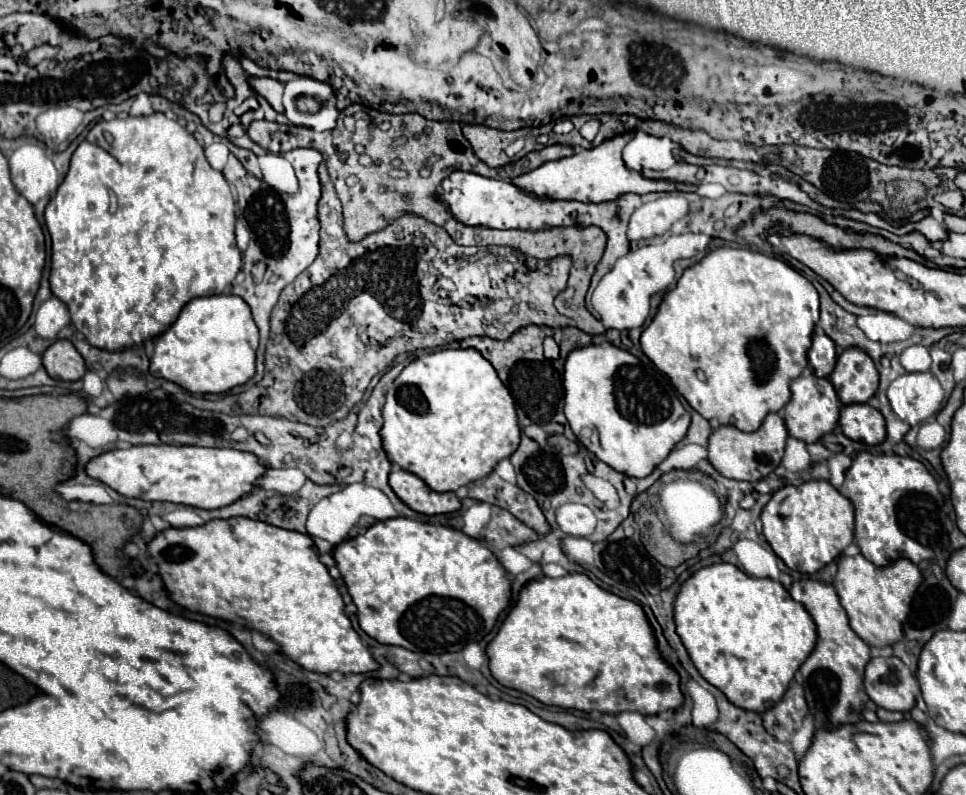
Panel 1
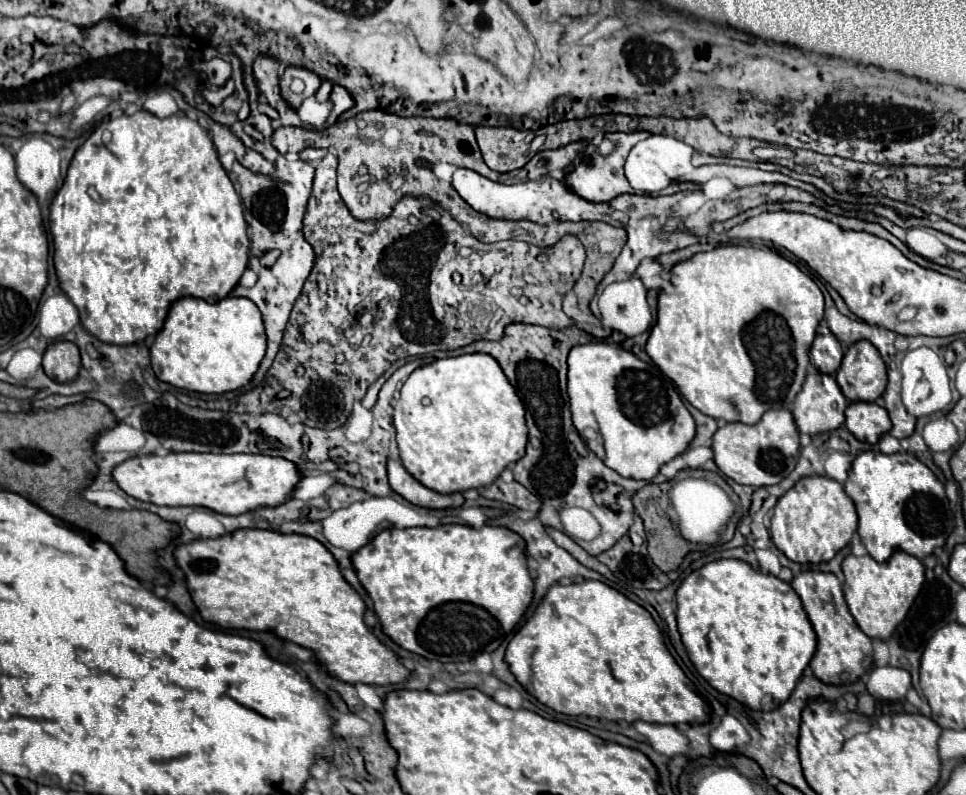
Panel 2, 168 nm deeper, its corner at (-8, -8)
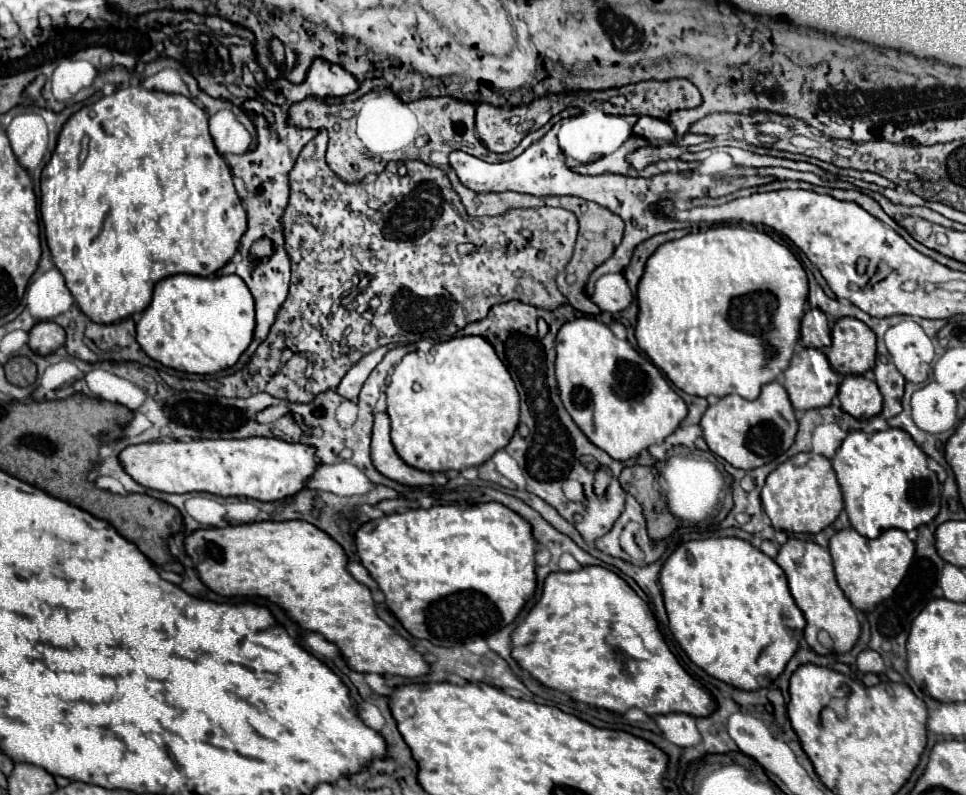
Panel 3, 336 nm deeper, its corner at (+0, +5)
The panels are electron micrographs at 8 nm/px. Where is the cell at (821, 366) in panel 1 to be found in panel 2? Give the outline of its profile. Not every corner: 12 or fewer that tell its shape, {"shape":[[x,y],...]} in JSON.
{"shape":[[817,335],[811,347],[813,365],[835,375],[843,345],[835,335]]}

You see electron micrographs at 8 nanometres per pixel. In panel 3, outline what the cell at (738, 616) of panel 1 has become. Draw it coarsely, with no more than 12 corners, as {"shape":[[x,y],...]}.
{"shape":[[741,538],[679,544],[659,572],[685,654],[771,684],[805,618]]}

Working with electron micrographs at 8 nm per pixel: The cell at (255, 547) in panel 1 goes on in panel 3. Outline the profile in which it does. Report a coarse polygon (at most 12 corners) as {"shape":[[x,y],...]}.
{"shape":[[305,520],[185,540],[219,596],[261,596],[357,672],[429,662]]}

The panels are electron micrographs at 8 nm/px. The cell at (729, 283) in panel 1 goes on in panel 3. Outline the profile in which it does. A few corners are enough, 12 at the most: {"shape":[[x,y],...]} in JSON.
{"shape":[[765,232],[665,242],[639,348],[683,392],[755,400],[807,274]]}

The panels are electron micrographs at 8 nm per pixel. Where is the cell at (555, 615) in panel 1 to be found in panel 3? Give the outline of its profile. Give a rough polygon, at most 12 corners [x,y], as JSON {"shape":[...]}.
{"shape":[[603,566],[549,574],[515,628],[533,678],[595,708],[717,706]]}

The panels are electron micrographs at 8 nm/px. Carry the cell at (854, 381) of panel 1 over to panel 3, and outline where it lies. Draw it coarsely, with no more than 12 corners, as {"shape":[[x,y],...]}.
{"shape":[[839,318],[825,350],[839,374],[875,366],[875,332]]}

